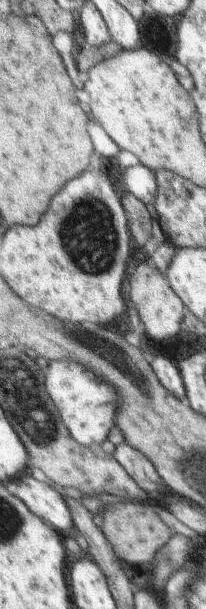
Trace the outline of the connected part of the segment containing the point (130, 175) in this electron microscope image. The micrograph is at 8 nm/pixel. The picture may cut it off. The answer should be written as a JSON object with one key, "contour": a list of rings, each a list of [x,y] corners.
{"contour":[[[133,165],[119,173],[121,191],[131,192],[147,207],[154,206],[161,192],[159,171],[153,171],[146,165]]]}

